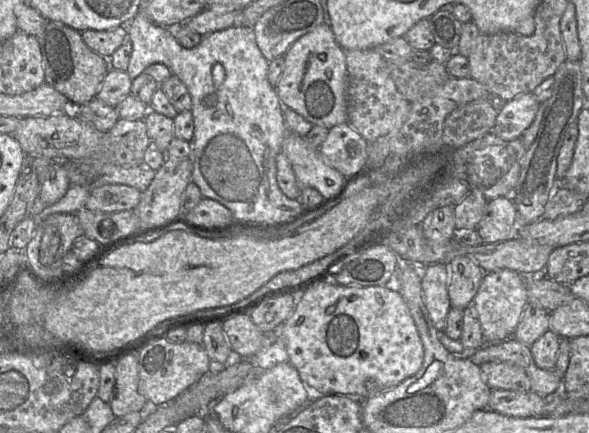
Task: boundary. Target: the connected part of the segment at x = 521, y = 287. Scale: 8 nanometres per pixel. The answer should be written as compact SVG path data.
M509 269L485 273L472 303L485 344L514 338L513 334L527 303L526 276Z

